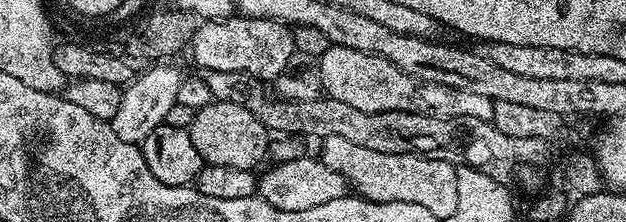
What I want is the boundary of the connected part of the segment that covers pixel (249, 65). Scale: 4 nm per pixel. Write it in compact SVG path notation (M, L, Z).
M232 17L203 21L191 39L189 55L195 58L199 66L196 68L203 71L247 71L258 79L274 81L288 70L287 62L296 54L291 33L288 24L268 19Z

